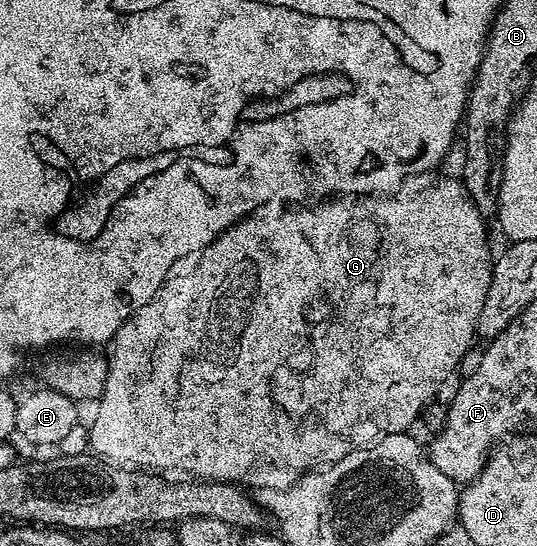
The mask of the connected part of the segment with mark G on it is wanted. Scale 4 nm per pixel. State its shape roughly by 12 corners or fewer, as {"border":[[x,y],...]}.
{"border":[[458,178],[252,211],[117,329],[89,447],[238,484],[415,418]]}

